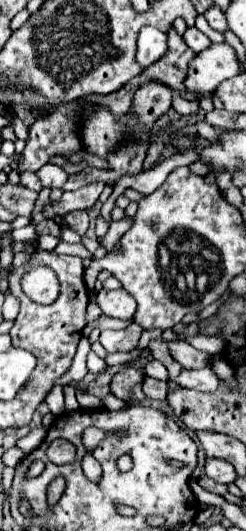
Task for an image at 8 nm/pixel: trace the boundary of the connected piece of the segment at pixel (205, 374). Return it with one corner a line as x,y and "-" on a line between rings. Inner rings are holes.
201,368
201,370
183,370
175,382
181,388
193,388
199,392
215,392
215,388
219,388
221,384
221,378
213,372
213,368

